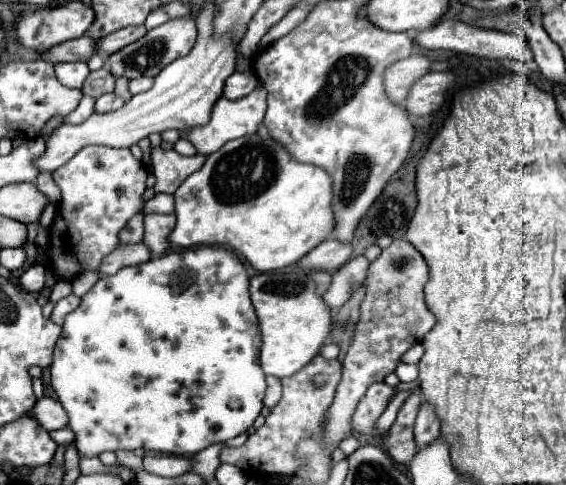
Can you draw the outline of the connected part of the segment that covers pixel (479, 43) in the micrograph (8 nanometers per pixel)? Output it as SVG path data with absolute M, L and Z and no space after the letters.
M440 20L434 26L416 32L414 42L424 50L452 50L452 52L462 52L462 54L492 58L492 60L496 60L496 58L516 58L520 62L532 60L532 52L522 34L514 36L514 34L504 34L498 30L484 30L484 28L470 26L462 20Z

